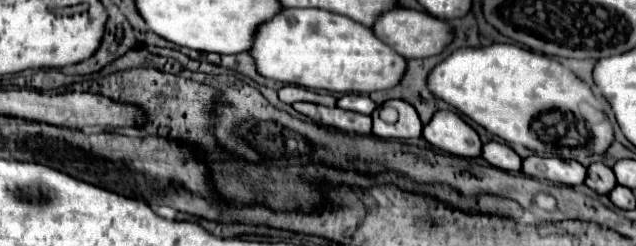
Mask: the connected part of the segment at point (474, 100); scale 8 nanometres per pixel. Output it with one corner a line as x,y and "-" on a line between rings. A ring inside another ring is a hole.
493,43
477,49
461,47
429,71
427,89
431,95
449,103
489,133
505,139
507,143
519,143
531,151
537,151
537,155
559,155
563,159
603,155
613,139
611,123
603,117
591,89
583,81
579,81
559,61
517,45

